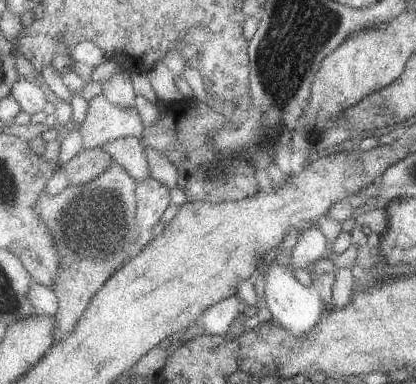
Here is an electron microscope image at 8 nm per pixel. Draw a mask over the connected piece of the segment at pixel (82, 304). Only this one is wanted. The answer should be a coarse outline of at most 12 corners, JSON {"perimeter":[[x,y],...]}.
{"perimeter":[[115,161],[44,194],[65,258],[57,342],[139,252],[138,181]]}

